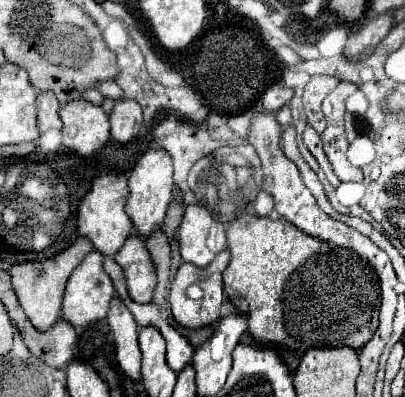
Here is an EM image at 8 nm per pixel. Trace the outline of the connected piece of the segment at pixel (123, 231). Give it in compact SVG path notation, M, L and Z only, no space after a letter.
M99 169L89 193L81 199L79 209L77 209L79 235L89 237L93 247L107 257L113 257L123 247L125 239L131 235L131 229L133 229L133 223L131 223L129 215L125 213L127 195L129 195L129 187L127 187L125 173L117 173L113 169Z

